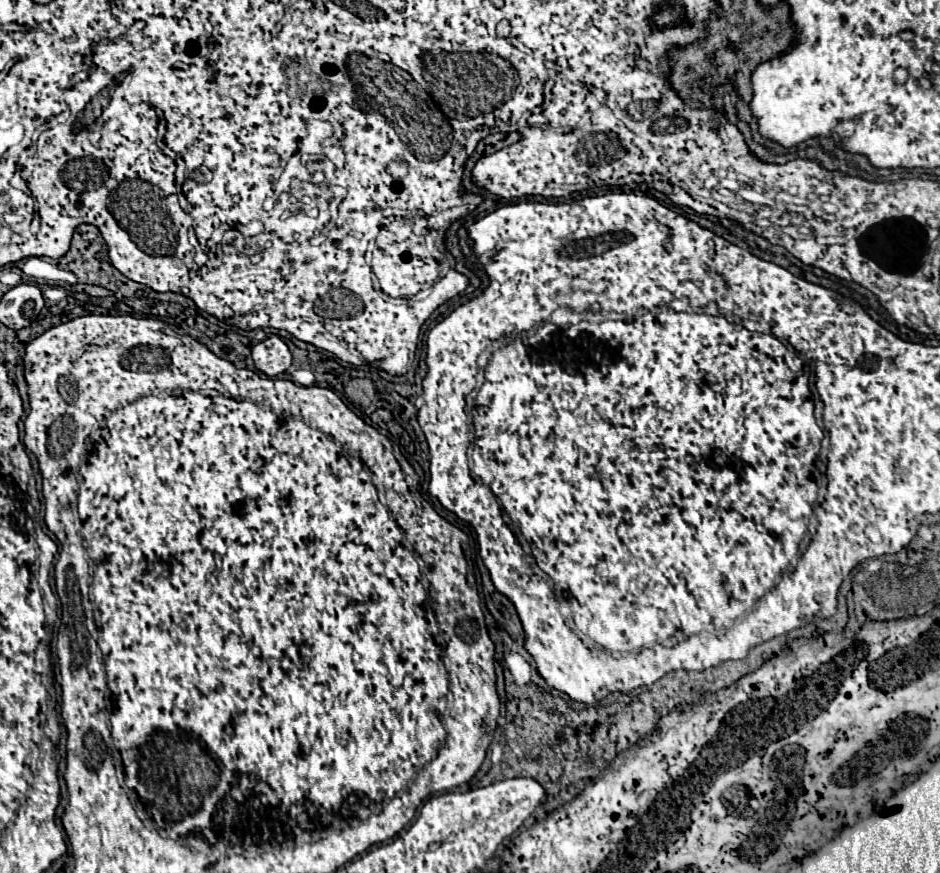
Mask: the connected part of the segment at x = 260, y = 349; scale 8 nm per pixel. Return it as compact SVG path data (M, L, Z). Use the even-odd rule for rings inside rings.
M274 334L252 348L252 358L254 358L254 366L260 372L264 372L268 378L276 378L284 374L292 364L292 354L288 346Z

